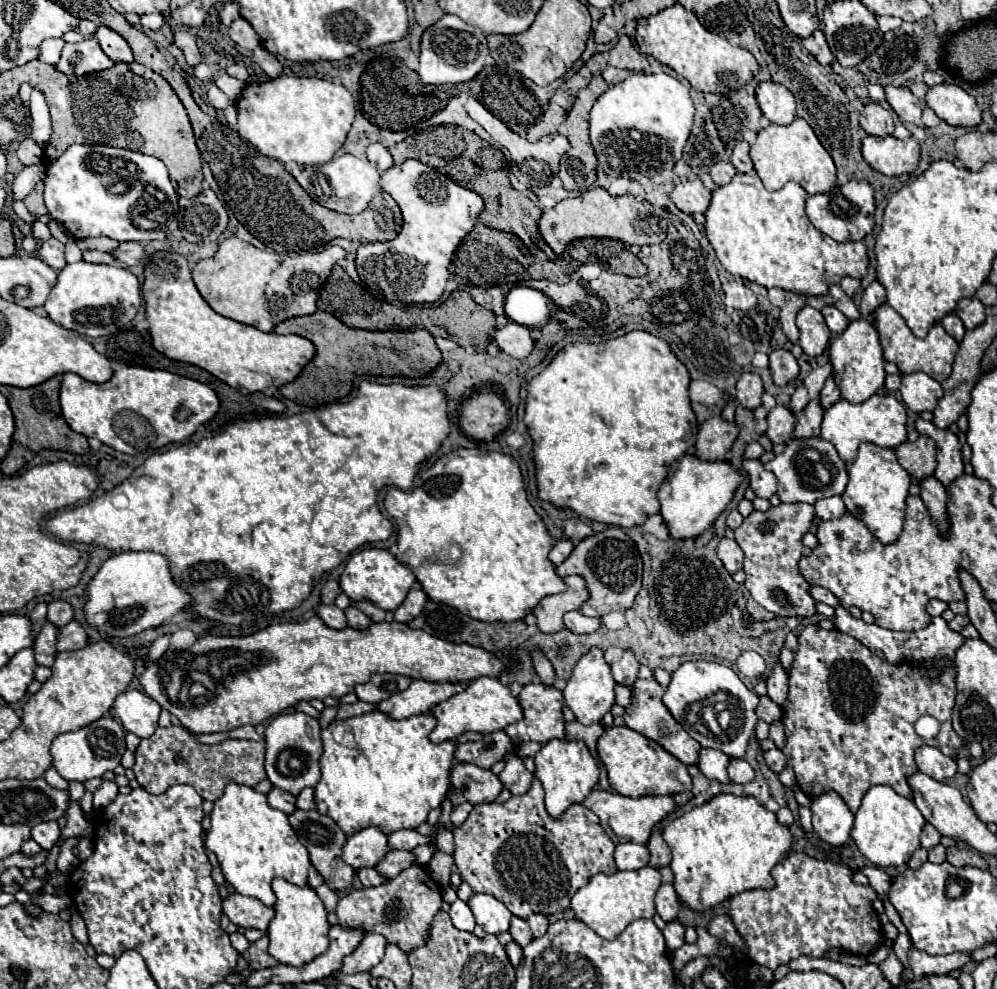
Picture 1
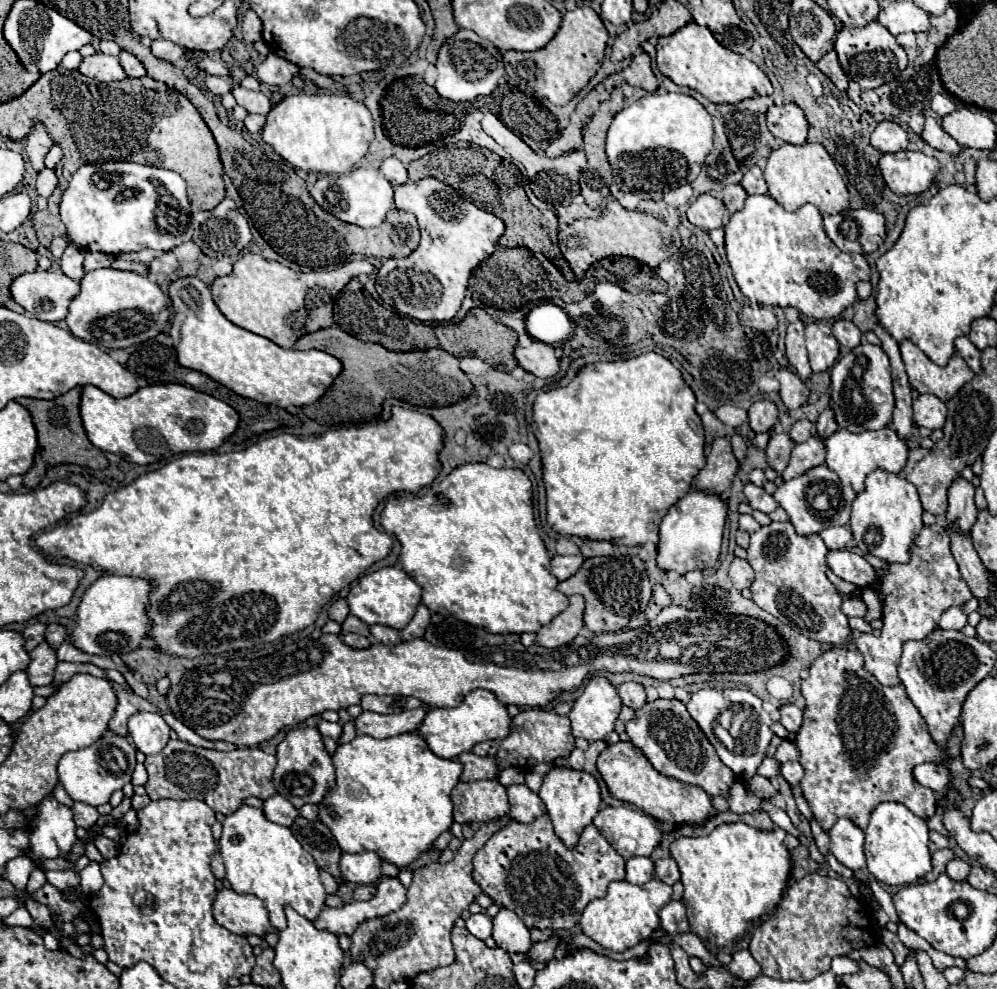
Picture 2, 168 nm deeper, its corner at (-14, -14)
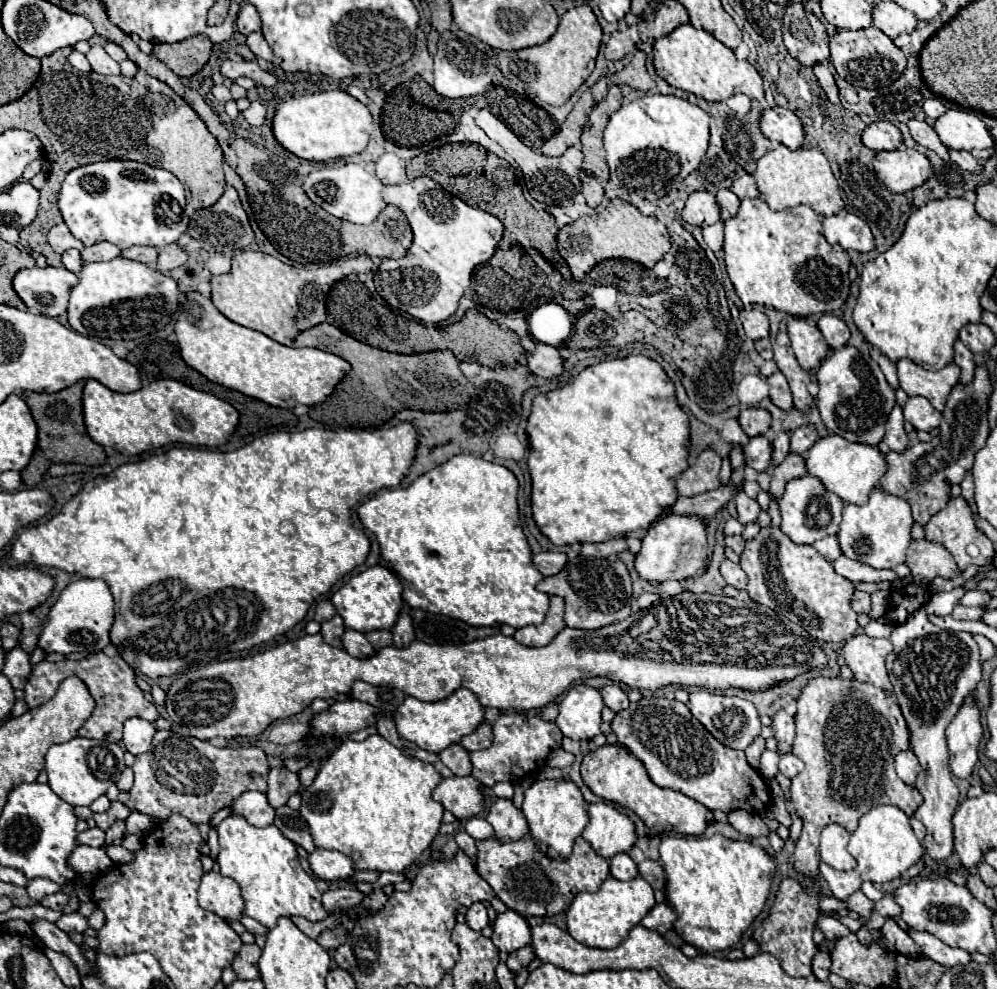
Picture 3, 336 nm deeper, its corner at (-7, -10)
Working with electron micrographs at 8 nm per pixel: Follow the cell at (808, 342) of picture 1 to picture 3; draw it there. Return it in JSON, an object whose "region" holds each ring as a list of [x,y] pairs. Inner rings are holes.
{"region":[[[791,318],[787,332],[801,368],[815,370],[829,352],[829,344],[825,342],[821,330],[815,324],[809,324],[805,318]]]}

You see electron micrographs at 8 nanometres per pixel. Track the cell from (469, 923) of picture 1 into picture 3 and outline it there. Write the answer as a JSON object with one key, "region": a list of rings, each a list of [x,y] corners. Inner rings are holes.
{"region":[[[481,902],[473,904],[473,906],[467,910],[467,914],[465,914],[465,922],[467,922],[469,928],[473,928],[473,930],[477,930],[477,932],[483,930],[485,926],[489,926],[489,918],[487,918],[485,906],[483,906]]]}

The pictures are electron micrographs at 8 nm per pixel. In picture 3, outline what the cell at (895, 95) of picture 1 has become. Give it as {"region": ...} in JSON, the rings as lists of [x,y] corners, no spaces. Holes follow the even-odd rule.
{"region":[[[947,148],[949,150],[949,158],[951,162],[955,162],[961,170],[969,170],[969,172],[979,172],[981,166],[979,162],[965,150],[953,150],[953,148]]]}

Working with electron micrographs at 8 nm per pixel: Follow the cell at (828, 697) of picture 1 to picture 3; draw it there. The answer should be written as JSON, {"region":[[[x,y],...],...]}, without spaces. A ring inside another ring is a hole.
{"region":[[[841,676],[813,678],[797,698],[795,726],[797,736],[791,752],[805,764],[805,770],[791,778],[791,802],[803,820],[803,832],[795,848],[795,868],[803,874],[815,876],[819,866],[819,836],[827,824],[835,822],[853,832],[857,820],[879,804],[893,804],[907,816],[913,816],[913,812],[923,804],[923,796],[915,786],[907,786],[893,768],[895,756],[901,750],[911,750],[911,732],[893,692],[859,680],[845,680]]]}

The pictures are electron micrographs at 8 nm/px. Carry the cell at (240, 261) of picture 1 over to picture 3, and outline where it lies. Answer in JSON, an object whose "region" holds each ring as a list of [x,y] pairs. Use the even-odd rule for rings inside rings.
{"region":[[[241,250],[233,256],[231,272],[211,278],[211,302],[231,322],[257,330],[279,344],[293,346],[299,332],[325,322],[325,298],[329,288],[351,272],[371,272],[371,258],[353,256],[317,270],[299,270],[269,254]]]}

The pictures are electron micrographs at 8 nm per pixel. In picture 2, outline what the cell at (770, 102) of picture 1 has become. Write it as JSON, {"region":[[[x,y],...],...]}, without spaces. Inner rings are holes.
{"region":[[[796,104],[772,106],[768,110],[768,130],[774,138],[780,138],[788,144],[804,144],[808,134],[808,122],[804,112]]]}

